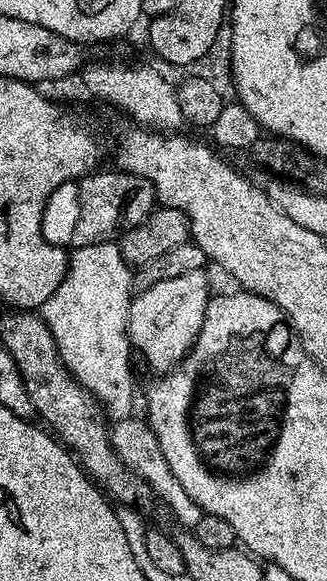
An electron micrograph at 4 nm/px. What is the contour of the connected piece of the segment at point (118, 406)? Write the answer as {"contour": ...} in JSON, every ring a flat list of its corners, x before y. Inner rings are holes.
{"contour":[[106,242,72,249,69,256,69,269,65,271,59,290,47,298,39,309,39,315,45,321,55,338,55,346,61,355,66,370,91,392,101,405,104,415,110,421,125,420,134,415,133,409,133,368,129,365,131,345,127,335,129,330,129,301,133,299,133,272,131,265,121,253,120,243]]}

